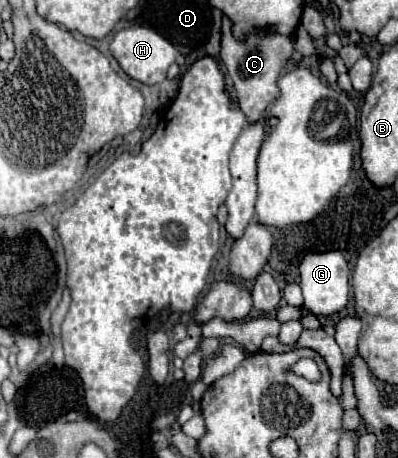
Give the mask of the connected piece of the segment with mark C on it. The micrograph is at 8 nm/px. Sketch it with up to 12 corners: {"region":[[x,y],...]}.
{"region":[[223,17],[221,61],[247,123],[277,99],[293,41],[279,33],[231,35]]}

